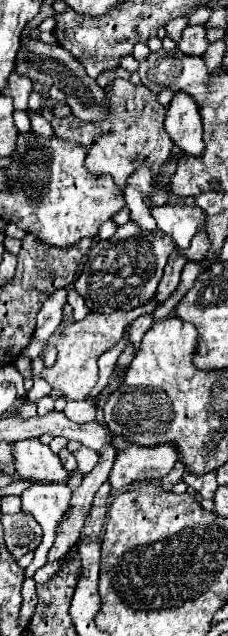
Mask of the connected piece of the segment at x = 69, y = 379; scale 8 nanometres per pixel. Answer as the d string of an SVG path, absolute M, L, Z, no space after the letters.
M150 300L148 304L142 304L134 310L116 310L111 314L100 314L100 312L90 312L82 322L70 324L64 328L62 336L56 342L58 348L58 360L52 368L42 370L42 378L54 388L66 394L70 400L86 400L92 388L98 382L98 356L106 350L110 350L122 337L124 328L134 322L134 318L152 312L156 308L156 300Z

